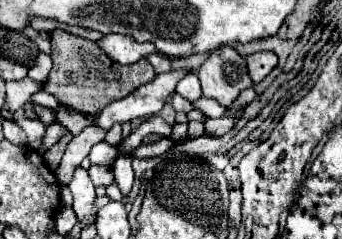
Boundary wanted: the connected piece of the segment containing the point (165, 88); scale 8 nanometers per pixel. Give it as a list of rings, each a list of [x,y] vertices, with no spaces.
[[[169,71],[157,75],[147,85],[135,89],[135,93],[131,93],[129,97],[107,105],[107,109],[103,109],[95,117],[95,123],[103,129],[111,129],[113,123],[125,123],[137,117],[155,115],[163,107],[167,97],[175,91],[175,85],[179,79],[183,79],[183,75],[187,75],[187,71]]]

